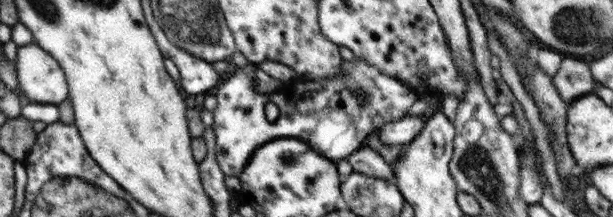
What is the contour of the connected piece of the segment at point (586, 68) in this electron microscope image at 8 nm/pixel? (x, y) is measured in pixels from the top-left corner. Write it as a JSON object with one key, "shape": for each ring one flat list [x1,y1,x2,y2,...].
{"shape":[[563,58,561,67,552,77,557,92,561,98,570,104,579,97,591,94,596,81,590,66,579,59]]}

